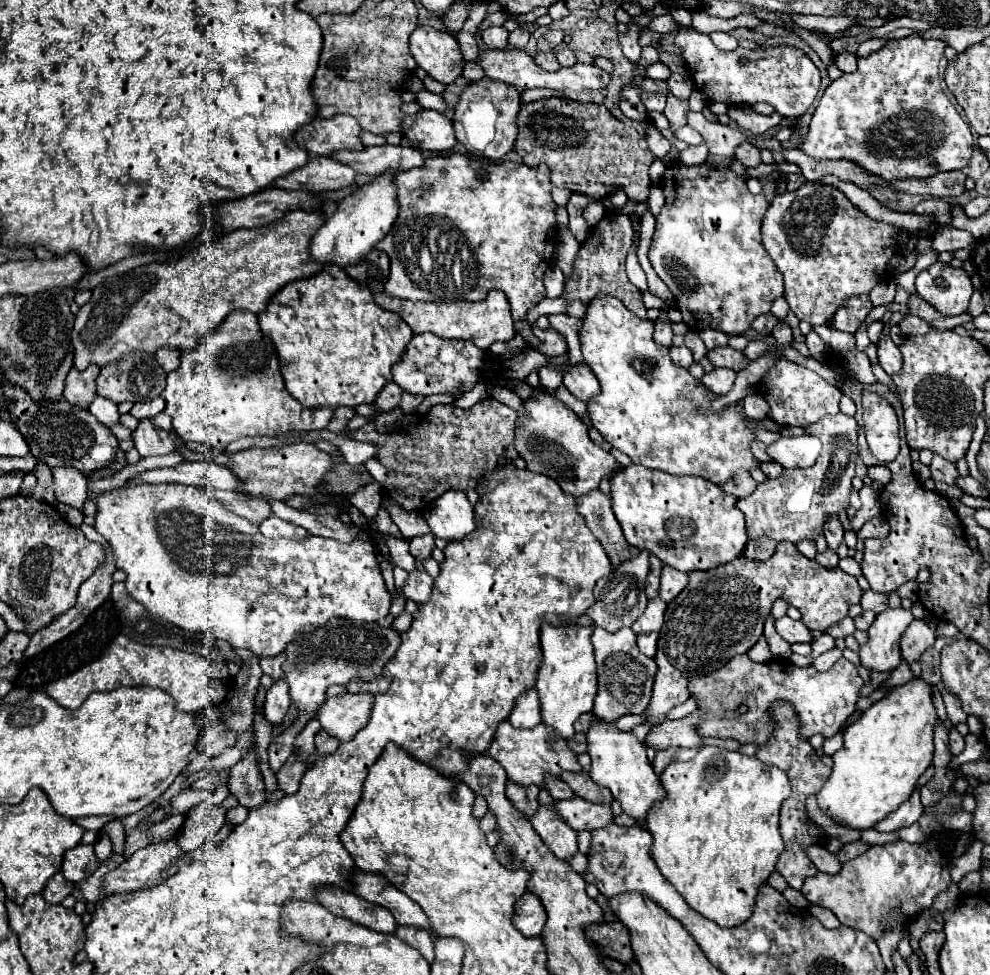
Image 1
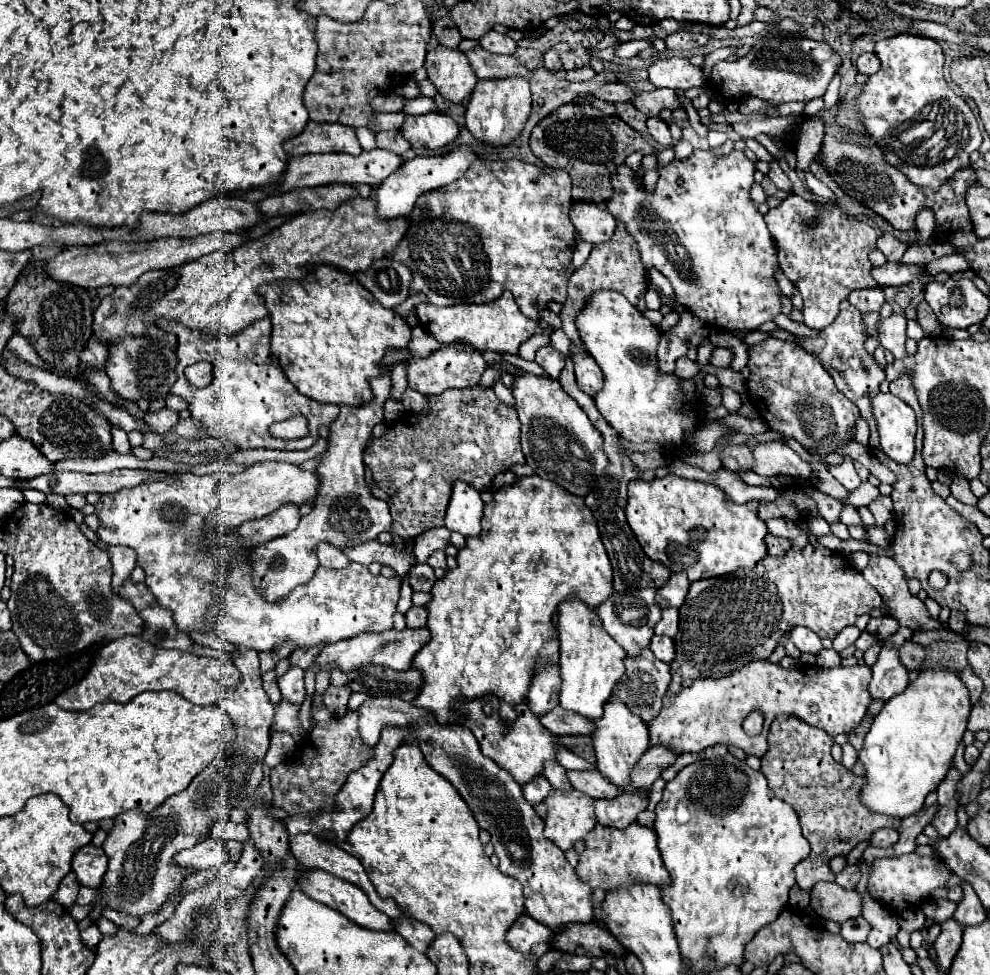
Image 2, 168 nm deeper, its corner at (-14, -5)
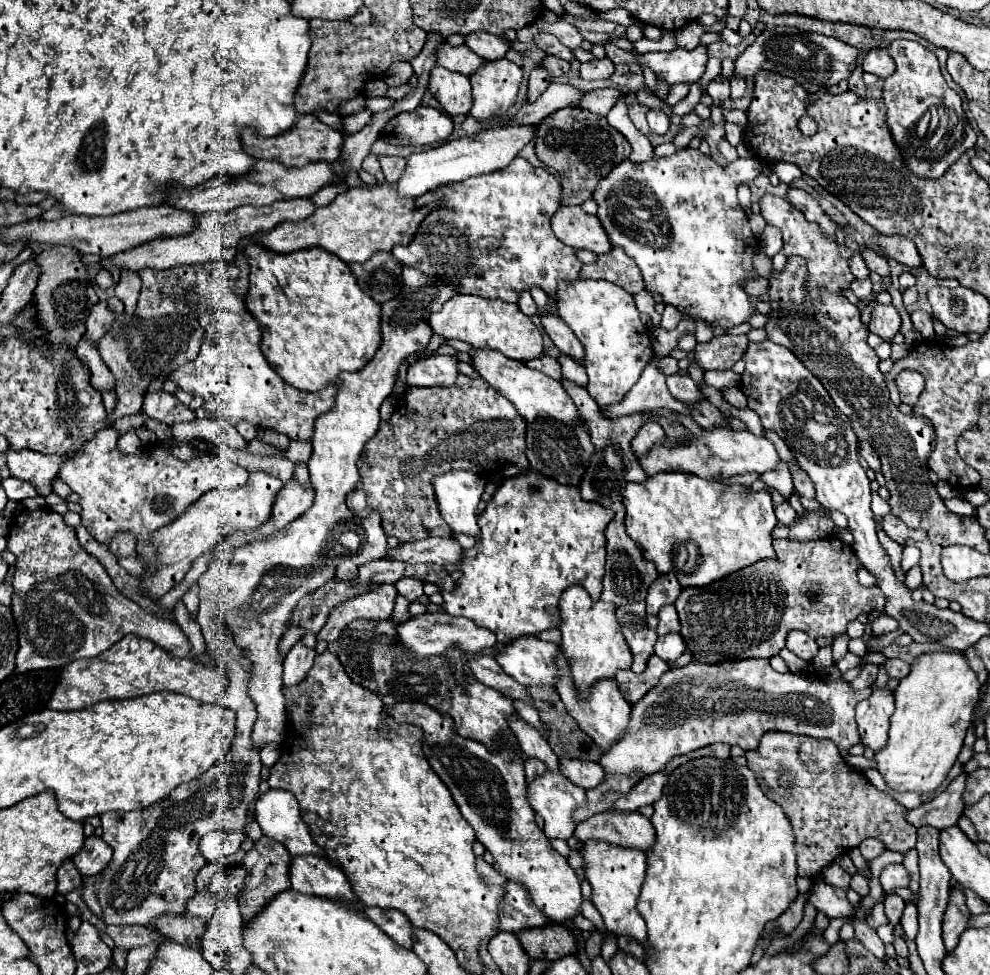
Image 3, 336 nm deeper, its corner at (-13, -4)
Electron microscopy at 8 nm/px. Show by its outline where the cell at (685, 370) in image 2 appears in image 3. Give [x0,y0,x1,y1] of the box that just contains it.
[652,356,680,374]

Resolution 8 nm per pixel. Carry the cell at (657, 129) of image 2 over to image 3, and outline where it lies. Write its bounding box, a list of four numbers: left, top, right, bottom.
[648,110,670,134]

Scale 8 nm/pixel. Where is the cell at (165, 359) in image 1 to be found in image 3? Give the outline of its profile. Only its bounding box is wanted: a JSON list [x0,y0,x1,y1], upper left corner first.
[116,272,140,318]

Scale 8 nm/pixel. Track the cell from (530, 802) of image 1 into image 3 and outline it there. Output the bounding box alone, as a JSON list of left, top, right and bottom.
[524,758,546,782]

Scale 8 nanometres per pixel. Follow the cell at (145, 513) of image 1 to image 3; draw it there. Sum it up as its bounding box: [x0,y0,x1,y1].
[58,430,242,566]

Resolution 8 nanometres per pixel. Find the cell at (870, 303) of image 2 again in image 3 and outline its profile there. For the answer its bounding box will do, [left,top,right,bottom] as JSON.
[850,278,872,300]

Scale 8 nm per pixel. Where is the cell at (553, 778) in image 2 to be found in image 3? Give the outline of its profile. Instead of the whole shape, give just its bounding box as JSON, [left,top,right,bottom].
[510,718,560,772]

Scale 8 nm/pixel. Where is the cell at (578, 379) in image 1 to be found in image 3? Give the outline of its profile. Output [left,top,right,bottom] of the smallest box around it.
[542,314,584,362]

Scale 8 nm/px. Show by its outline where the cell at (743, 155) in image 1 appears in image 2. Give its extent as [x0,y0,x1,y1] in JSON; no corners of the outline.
[769,161,793,193]

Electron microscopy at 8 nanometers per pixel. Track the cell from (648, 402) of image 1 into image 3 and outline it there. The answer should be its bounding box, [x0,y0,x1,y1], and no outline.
[558,280,654,412]

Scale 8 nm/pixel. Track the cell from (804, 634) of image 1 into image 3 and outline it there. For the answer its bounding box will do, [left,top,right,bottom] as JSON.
[786,630,818,660]

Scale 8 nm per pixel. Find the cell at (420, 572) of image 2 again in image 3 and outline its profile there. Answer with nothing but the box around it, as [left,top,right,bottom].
[396,576,424,602]

